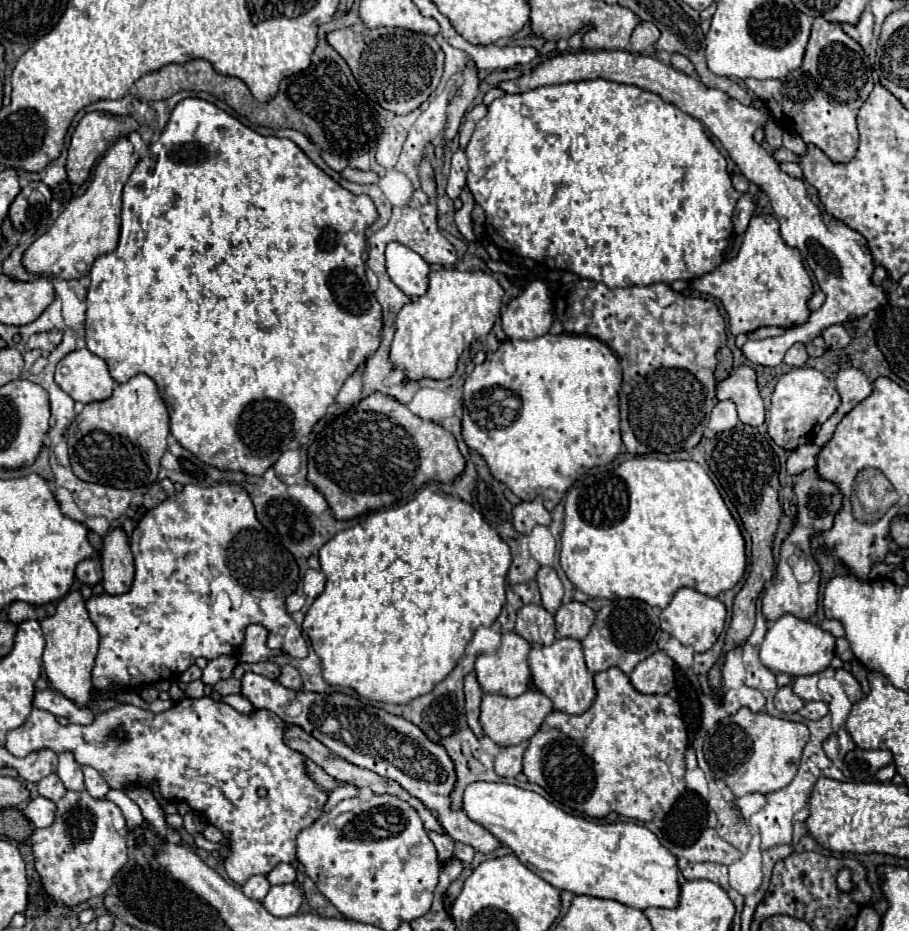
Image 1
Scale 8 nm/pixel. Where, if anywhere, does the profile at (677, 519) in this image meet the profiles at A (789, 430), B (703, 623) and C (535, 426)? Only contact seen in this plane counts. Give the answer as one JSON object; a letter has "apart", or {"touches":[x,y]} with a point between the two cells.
{"A":"apart","B":{"touches":[689,588]},"C":{"touches":[582,476]}}

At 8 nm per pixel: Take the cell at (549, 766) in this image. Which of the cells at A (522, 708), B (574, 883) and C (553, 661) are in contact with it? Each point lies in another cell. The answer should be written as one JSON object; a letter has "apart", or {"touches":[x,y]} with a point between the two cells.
{"A":{"touches":[541,725]},"B":{"touches":[588,817]},"C":{"touches":[588,708]}}

